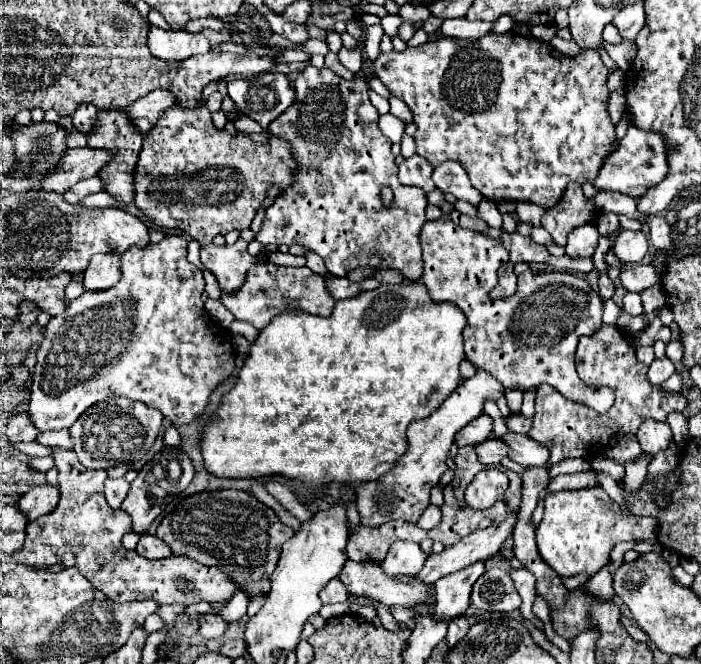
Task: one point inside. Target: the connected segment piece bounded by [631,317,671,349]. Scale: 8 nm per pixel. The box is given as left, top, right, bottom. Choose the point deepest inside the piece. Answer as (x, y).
(655, 330)

